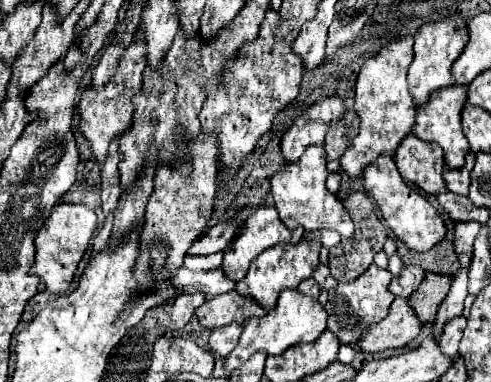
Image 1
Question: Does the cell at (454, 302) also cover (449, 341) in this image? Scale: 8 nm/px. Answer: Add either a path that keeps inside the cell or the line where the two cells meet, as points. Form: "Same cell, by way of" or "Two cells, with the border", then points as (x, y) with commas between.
Two cells, with the border (438, 343), (439, 339), (442, 337), (442, 332), (444, 331), (446, 324), (450, 323), (450, 320), (453, 320), (458, 316), (463, 316)

